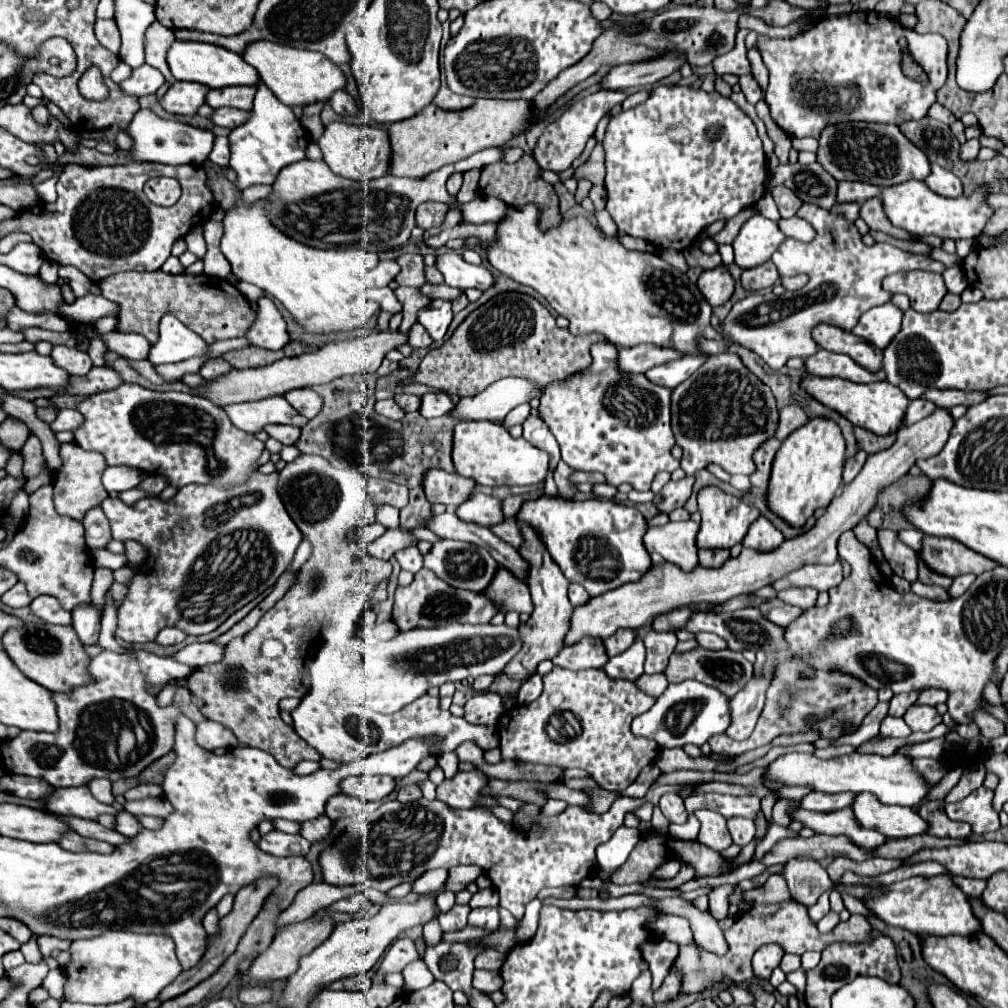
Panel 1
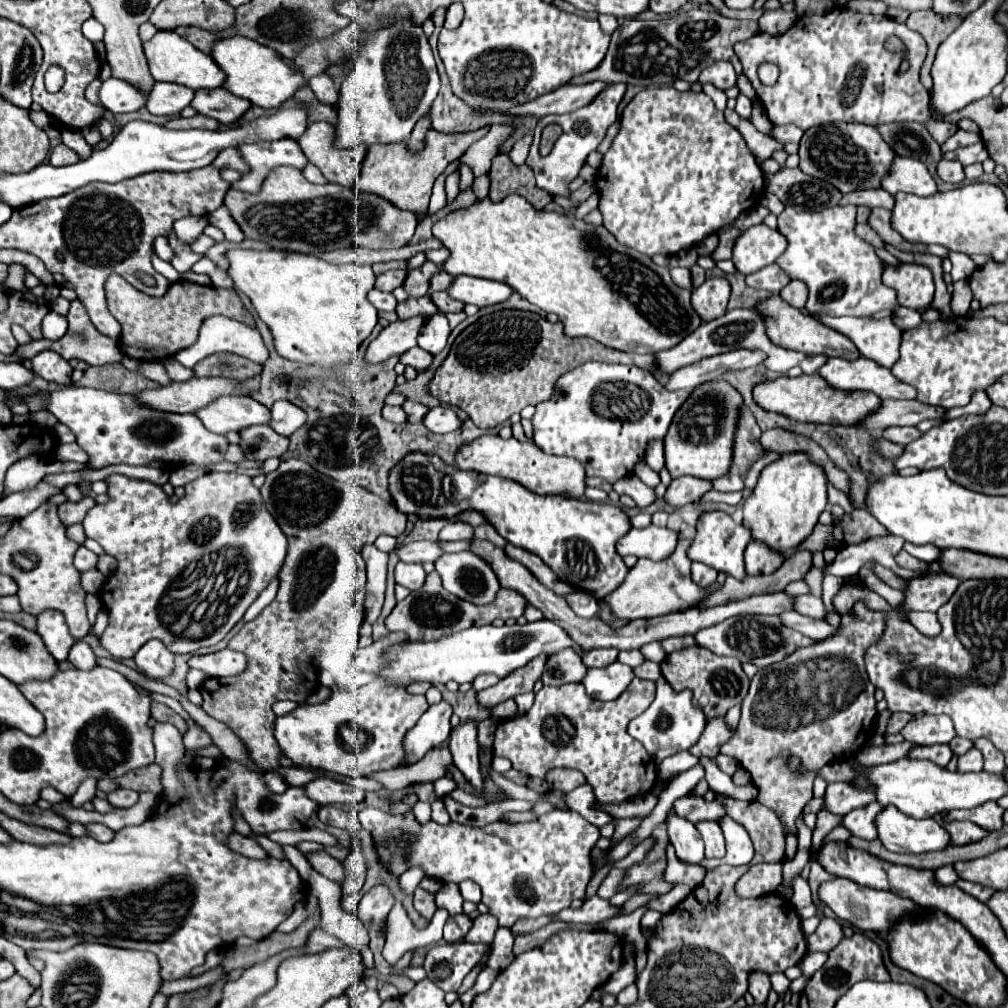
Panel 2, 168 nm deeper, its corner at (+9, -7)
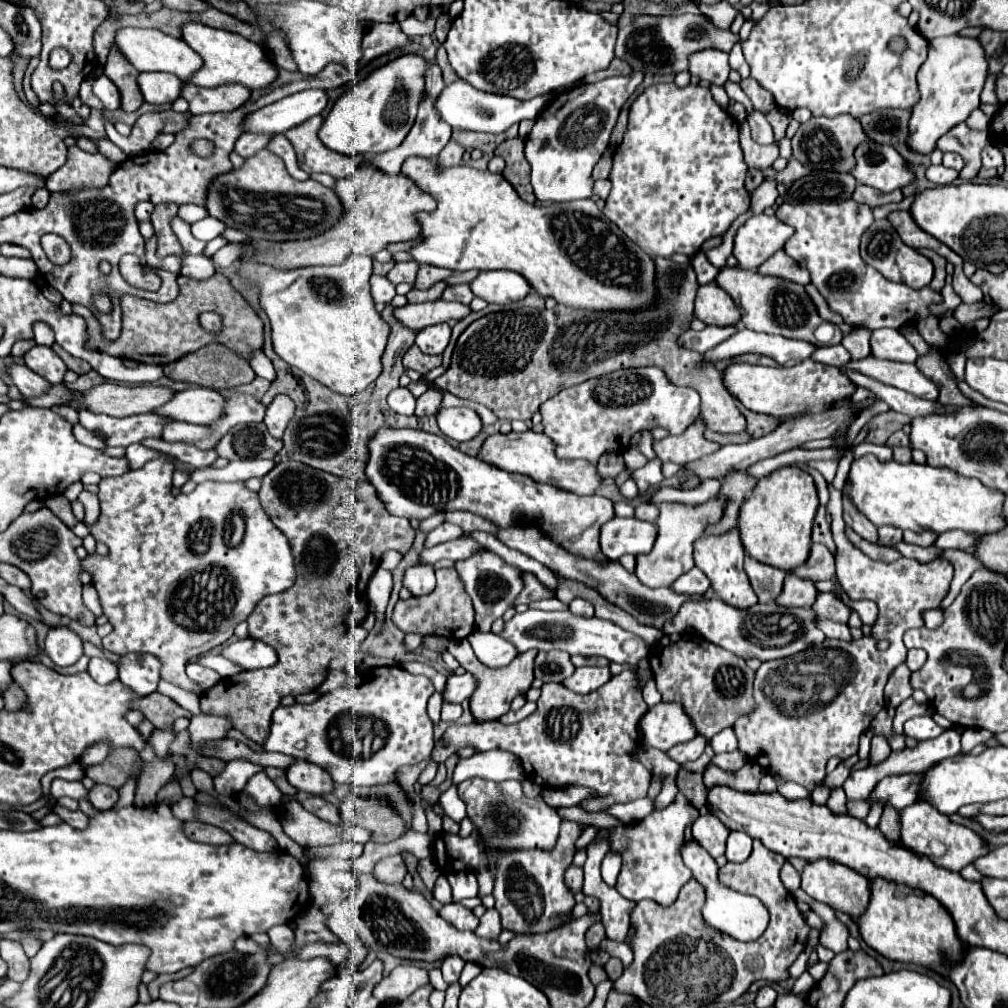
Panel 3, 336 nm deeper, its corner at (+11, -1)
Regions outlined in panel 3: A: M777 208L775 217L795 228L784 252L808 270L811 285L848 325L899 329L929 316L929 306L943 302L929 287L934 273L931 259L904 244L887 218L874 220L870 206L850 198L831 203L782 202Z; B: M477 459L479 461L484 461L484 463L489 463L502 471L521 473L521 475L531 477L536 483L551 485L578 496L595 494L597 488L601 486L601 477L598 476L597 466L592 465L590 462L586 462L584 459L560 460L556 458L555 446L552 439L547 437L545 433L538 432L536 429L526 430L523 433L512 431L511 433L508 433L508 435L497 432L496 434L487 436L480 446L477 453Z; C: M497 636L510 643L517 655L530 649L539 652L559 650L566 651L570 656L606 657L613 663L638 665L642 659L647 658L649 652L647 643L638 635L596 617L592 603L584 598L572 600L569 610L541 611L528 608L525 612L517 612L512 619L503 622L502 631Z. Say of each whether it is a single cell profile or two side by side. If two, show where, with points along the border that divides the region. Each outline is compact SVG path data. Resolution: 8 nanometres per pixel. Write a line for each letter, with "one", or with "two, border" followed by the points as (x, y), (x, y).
A: two, border (874, 220), (861, 236), (860, 255), (889, 280), (904, 283), (915, 289), (928, 286)
B: one
C: two, border (569, 609), (571, 612), (582, 616), (594, 616)

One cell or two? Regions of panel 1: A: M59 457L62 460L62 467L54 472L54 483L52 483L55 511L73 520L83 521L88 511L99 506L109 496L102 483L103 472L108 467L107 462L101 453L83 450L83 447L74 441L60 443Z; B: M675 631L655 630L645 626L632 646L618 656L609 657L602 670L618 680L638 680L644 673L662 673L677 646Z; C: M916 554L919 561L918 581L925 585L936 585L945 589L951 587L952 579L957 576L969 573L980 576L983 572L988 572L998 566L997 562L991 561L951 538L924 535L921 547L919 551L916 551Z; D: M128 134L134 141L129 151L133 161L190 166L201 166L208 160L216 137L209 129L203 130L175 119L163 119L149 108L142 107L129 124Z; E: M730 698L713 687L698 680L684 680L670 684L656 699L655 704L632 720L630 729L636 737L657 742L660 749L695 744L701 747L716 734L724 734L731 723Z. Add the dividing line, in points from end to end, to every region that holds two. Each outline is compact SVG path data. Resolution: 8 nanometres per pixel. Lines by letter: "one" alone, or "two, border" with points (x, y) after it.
A: one
B: two, border (642, 634), (641, 637), (645, 648), (644, 672)
C: two, border (919, 564), (921, 563), (937, 573), (947, 575), (951, 579)
D: one
E: one

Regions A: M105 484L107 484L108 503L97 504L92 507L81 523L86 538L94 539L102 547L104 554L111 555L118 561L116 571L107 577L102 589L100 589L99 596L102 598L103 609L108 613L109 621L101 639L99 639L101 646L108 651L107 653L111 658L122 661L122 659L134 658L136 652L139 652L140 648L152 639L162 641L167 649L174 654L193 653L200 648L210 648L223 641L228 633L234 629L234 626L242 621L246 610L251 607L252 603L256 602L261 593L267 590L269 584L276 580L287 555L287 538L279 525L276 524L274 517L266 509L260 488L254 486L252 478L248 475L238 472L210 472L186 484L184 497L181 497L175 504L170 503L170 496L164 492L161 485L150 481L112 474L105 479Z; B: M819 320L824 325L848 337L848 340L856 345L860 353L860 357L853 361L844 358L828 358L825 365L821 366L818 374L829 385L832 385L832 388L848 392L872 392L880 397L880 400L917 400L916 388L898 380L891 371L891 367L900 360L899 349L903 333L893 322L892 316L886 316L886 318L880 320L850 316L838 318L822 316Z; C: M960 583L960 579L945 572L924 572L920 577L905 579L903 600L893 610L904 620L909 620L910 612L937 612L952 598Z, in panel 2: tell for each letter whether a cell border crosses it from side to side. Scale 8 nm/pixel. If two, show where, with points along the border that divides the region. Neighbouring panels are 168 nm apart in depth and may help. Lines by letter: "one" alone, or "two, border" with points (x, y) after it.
A: one
B: two, border (860, 356), (871, 358), (877, 363), (890, 368)
C: one

